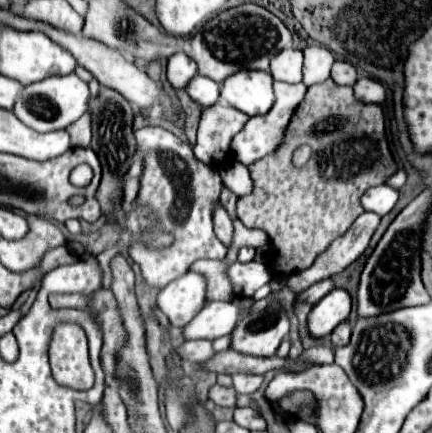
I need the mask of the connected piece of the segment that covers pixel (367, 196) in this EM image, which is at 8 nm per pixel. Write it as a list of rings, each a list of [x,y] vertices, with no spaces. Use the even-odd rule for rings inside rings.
[[[377,185],[363,193],[361,205],[365,211],[373,211],[377,215],[387,215],[399,199],[399,193],[389,185]]]

